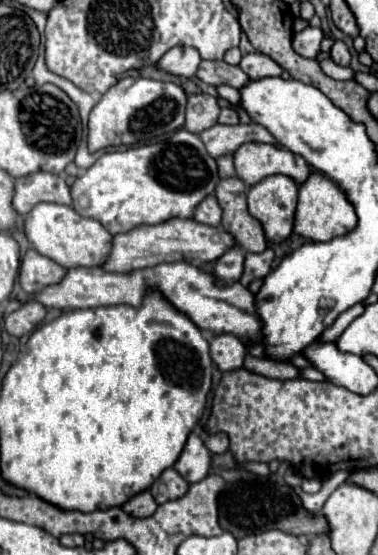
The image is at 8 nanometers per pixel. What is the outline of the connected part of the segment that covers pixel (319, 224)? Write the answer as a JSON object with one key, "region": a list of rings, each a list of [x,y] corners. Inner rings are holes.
{"region":[[[310,173],[310,177],[298,187],[294,233],[312,241],[330,241],[346,233],[346,229],[354,229],[354,221],[358,221],[354,217],[354,209],[350,209],[344,193],[328,177],[320,173]]]}

